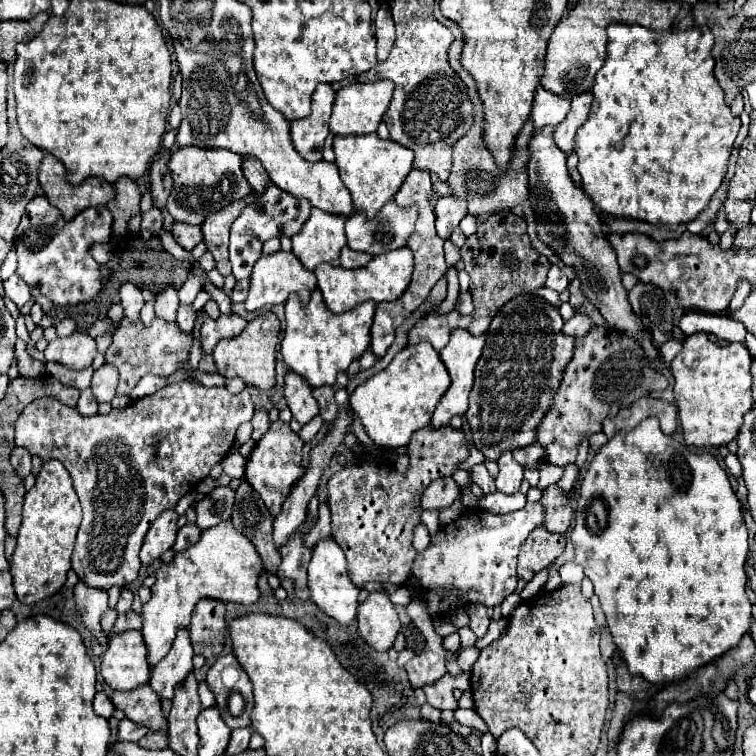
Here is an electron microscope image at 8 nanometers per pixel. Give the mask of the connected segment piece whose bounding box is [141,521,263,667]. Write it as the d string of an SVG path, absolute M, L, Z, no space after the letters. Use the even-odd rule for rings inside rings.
M229 521L203 529L201 537L189 549L177 553L171 563L163 563L155 573L151 601L143 605L143 639L149 651L151 667L163 659L179 627L189 627L191 611L201 597L233 603L255 603L259 599L257 577L263 569L261 557L253 543L241 535Z

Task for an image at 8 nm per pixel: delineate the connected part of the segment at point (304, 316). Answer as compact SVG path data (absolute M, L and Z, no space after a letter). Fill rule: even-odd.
M315 289L309 297L309 303L301 303L297 295L289 295L285 303L285 335L281 341L281 353L287 367L301 377L307 379L311 387L321 385L335 385L337 371L347 371L353 359L361 357L363 351L369 347L369 329L373 323L375 303L365 301L357 305L353 311L335 315L327 309L321 291Z

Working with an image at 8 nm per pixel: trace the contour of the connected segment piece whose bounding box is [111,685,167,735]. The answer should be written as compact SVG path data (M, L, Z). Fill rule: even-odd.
M149 685L139 687L135 691L129 691L129 693L115 691L111 701L133 723L145 723L143 727L147 727L151 733L163 731L167 735L167 719L165 719L165 713L161 709L159 697L151 691Z

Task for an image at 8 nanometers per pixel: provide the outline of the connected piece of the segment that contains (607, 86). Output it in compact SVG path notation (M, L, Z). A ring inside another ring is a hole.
M613 21L607 27L607 35L607 59L591 87L591 113L575 137L583 191L601 213L675 229L679 223L695 219L723 183L741 129L741 119L731 113L713 75L713 33L707 25L683 31L653 31L641 25Z

